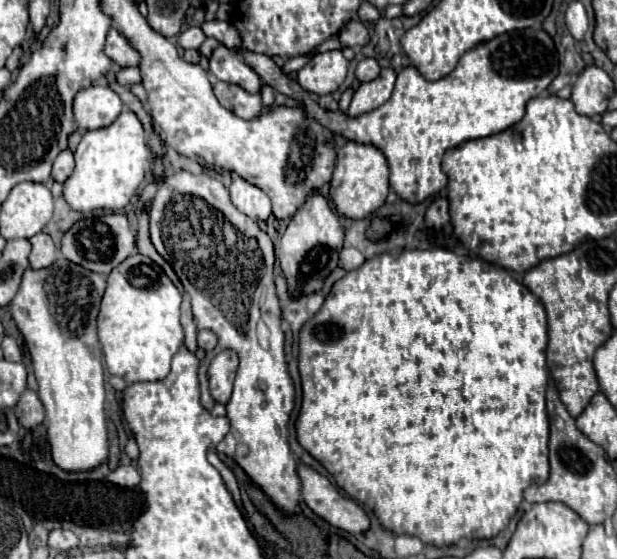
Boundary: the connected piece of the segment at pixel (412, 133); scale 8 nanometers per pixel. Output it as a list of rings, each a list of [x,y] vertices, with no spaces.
[[[515,30],[465,52],[457,68],[437,82],[425,80],[413,66],[403,68],[397,76],[391,98],[383,106],[359,116],[349,116],[321,108],[317,100],[291,80],[289,74],[269,56],[257,56],[251,52],[241,52],[241,56],[265,84],[297,100],[305,114],[329,132],[353,142],[377,146],[389,162],[391,188],[411,204],[423,202],[447,186],[449,178],[441,170],[445,150],[467,140],[503,132],[517,124],[525,116],[525,104],[547,90],[559,72],[555,42],[545,30]]]

